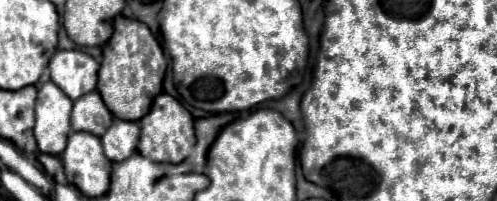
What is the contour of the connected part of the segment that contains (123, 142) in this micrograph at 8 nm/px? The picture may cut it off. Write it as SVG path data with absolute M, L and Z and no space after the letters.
M114 118L114 124L100 138L106 158L112 162L122 162L128 156L132 156L138 144L138 136L140 136L140 128L136 122Z

